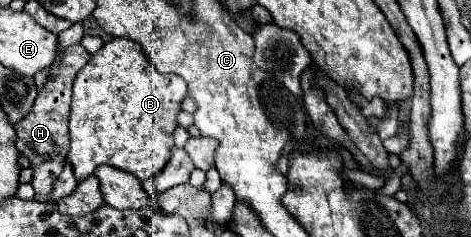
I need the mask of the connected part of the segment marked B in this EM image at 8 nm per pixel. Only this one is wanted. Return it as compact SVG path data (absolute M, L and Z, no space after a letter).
M112 38L90 62L78 72L72 86L72 106L70 106L70 152L74 174L78 180L92 176L94 168L100 164L110 164L124 172L134 174L140 180L152 180L170 160L170 150L174 146L172 132L178 126L176 114L186 98L186 82L178 74L160 74L152 62L142 52L138 42L130 38Z

